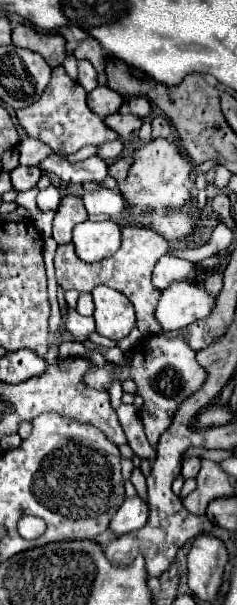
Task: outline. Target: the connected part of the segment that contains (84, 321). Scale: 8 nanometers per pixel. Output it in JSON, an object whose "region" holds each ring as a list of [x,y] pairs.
{"region":[[[68,310],[68,320],[63,321],[55,335],[59,337],[65,329],[78,342],[88,342],[90,334],[94,332],[94,318],[86,318],[86,316],[80,316],[76,310]]]}

